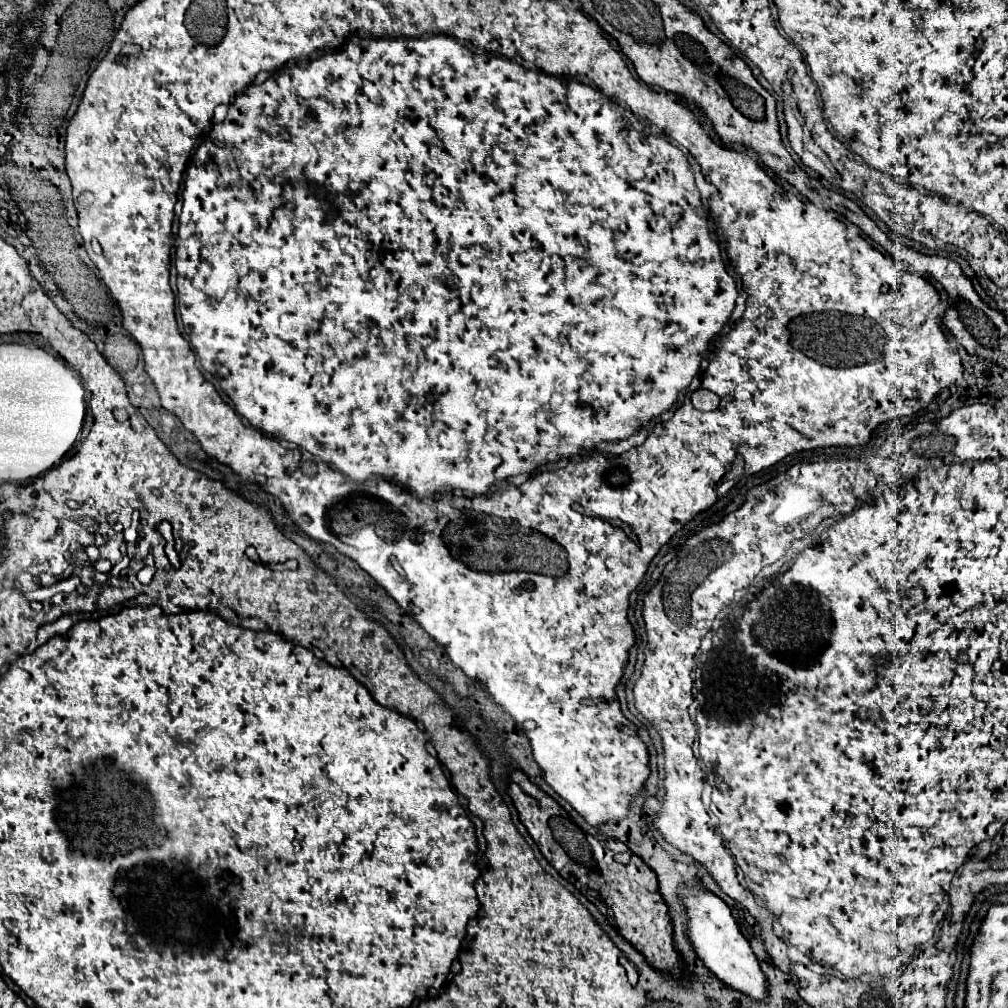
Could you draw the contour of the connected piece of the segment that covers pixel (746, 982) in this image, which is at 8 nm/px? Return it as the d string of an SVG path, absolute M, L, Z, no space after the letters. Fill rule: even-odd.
M681 888L683 902L687 906L687 918L689 918L689 938L703 960L703 964L713 970L713 974L725 982L725 986L749 996L755 1002L767 1002L767 978L759 968L759 962L747 942L747 938L741 934L735 918L731 916L729 906L711 892L697 892L689 888Z

